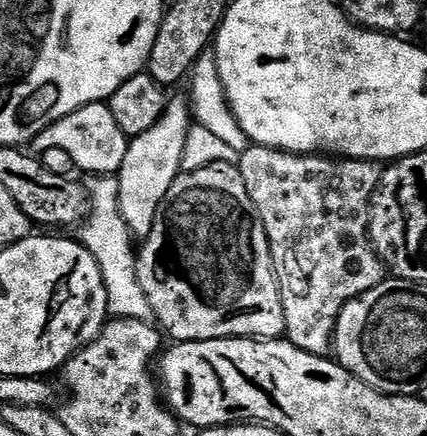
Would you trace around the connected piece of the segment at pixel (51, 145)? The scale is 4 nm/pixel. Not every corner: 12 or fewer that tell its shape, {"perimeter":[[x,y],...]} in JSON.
{"perimeter":[[87,103],[30,147],[70,153],[85,176],[116,177],[129,135],[111,106]]}

